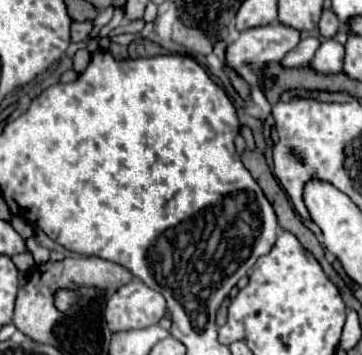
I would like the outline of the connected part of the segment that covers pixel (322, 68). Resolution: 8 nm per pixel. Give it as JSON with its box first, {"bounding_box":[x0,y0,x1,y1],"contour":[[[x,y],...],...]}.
{"bounding_box":[309,39,343,75],"contour":[[[325,39],[319,45],[309,67],[323,75],[339,73],[343,69],[343,45],[339,45],[335,39]]]}

